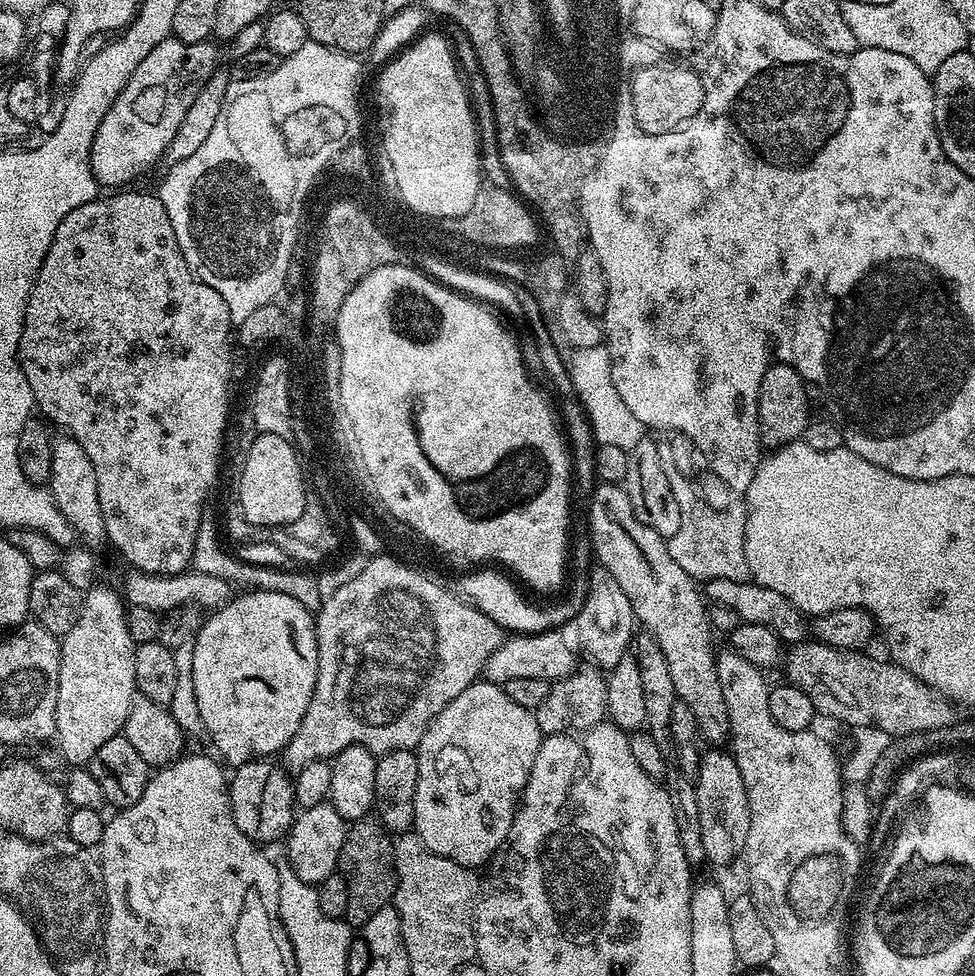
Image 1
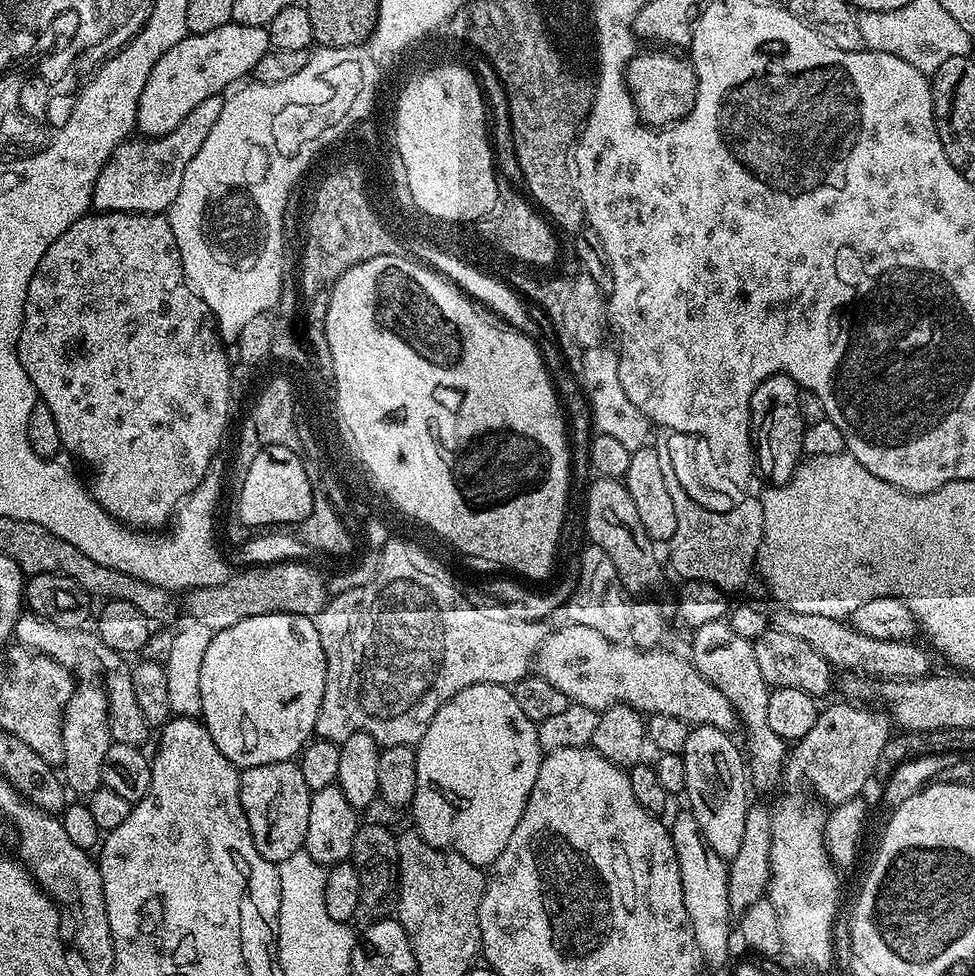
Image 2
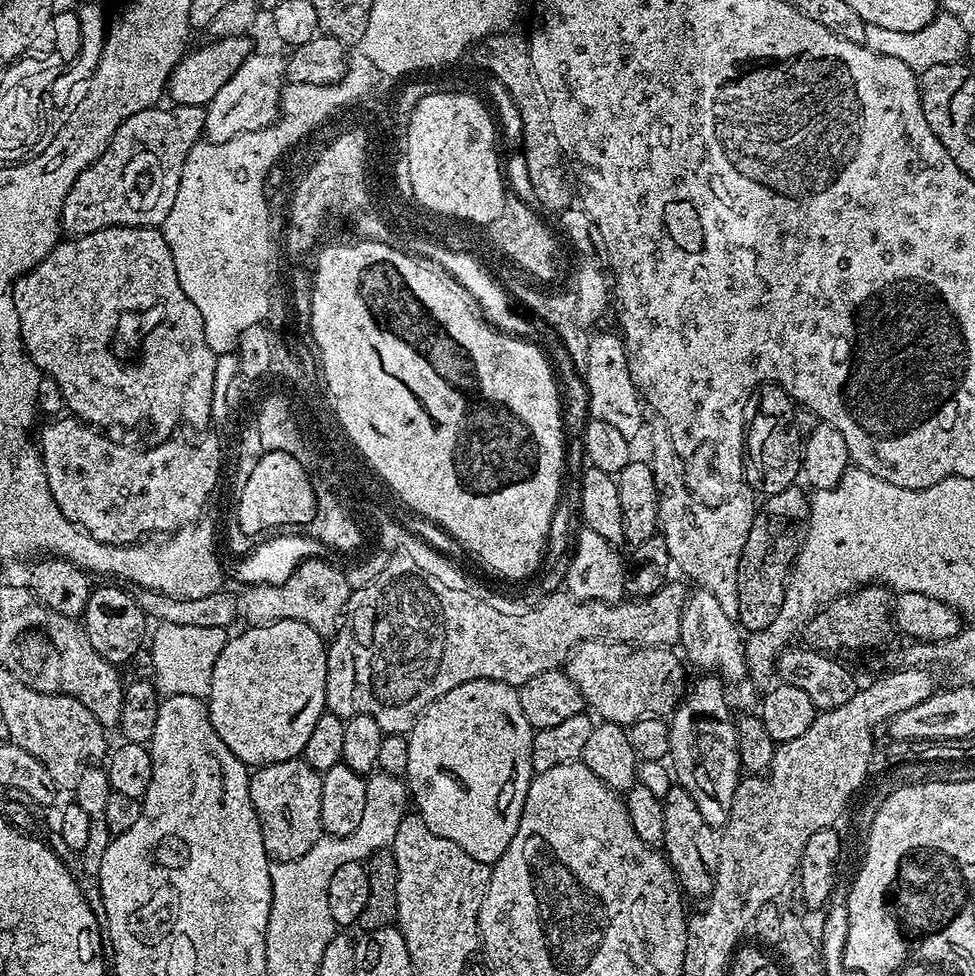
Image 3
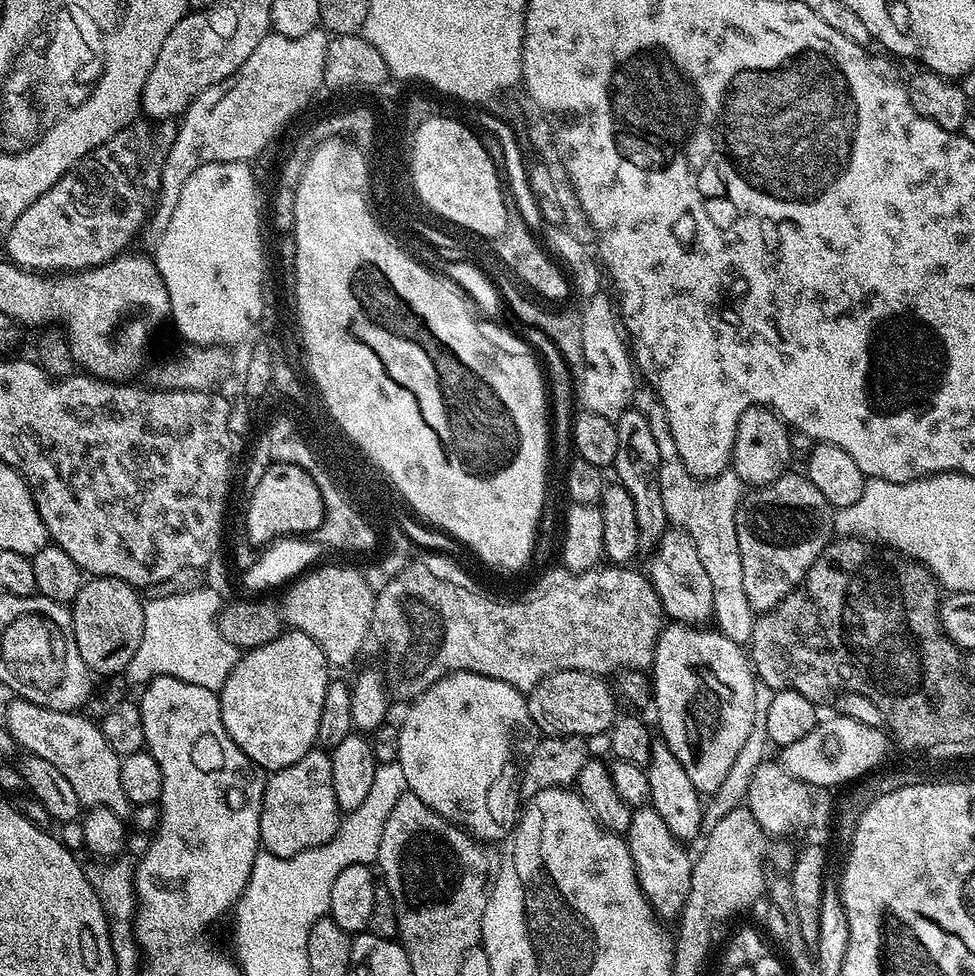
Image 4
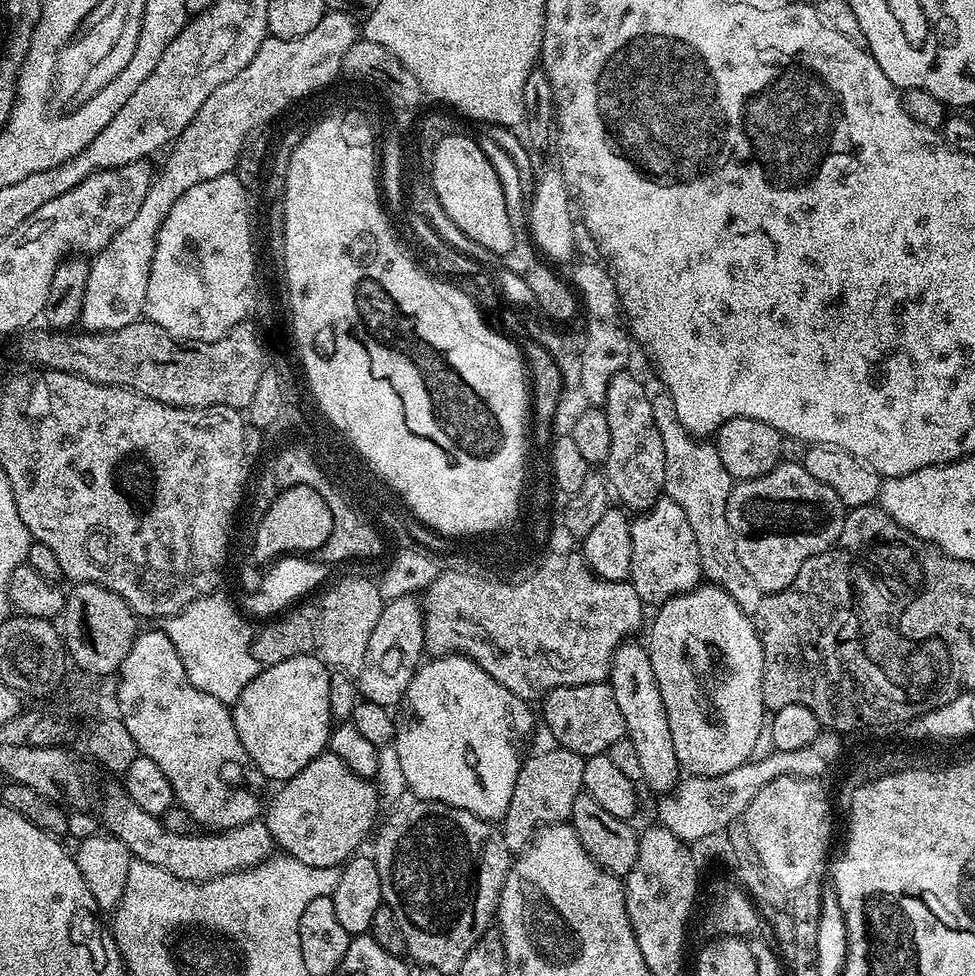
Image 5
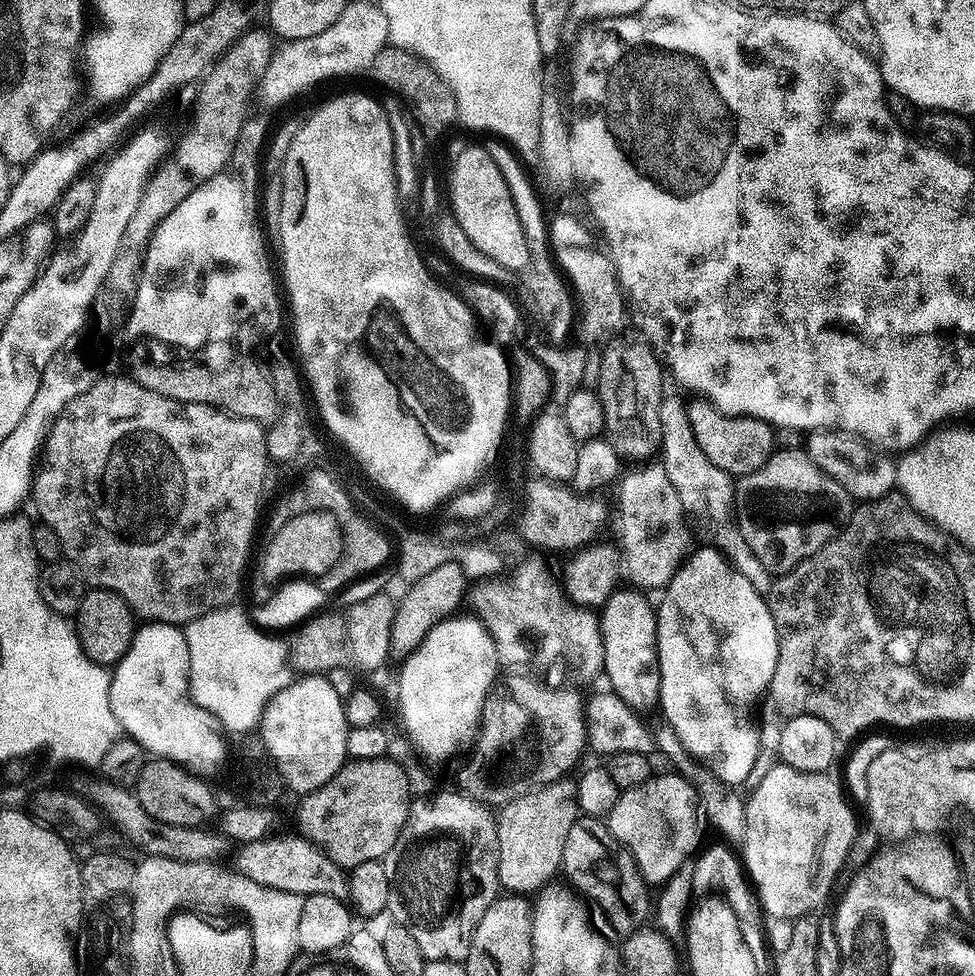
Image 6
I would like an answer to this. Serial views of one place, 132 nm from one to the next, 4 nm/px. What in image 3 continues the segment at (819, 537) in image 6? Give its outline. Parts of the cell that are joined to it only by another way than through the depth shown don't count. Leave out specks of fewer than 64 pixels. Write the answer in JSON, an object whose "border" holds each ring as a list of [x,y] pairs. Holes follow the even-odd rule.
{"border":[[[793,486],[782,490],[782,494],[767,497],[757,507],[750,534],[746,534],[742,562],[738,562],[738,614],[735,617],[745,633],[766,630],[782,610],[788,573],[792,571],[792,564],[808,530],[810,500],[805,489],[801,488]]]}

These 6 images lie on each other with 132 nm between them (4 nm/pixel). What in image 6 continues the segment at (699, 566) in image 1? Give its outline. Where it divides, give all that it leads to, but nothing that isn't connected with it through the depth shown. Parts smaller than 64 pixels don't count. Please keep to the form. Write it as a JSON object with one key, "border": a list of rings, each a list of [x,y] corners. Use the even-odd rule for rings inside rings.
{"border":[[[665,395],[660,402],[660,443],[662,445],[662,463],[666,470],[666,478],[670,478],[670,486],[678,490],[678,498],[682,502],[682,510],[691,527],[701,536],[705,545],[716,548],[728,560],[729,564],[754,586],[761,594],[772,587],[773,577],[767,568],[758,562],[758,558],[746,546],[734,515],[734,480],[727,472],[718,470],[706,454],[702,454],[702,446],[694,442],[694,430],[690,430],[690,418],[685,397]]]}

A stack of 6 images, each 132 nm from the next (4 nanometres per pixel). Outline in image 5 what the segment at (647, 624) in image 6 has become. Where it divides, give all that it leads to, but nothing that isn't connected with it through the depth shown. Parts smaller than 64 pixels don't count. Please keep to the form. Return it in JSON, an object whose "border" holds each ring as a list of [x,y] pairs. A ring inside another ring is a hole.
{"border":[[[625,642],[612,659],[610,683],[614,702],[622,710],[626,739],[634,742],[634,750],[642,765],[643,783],[655,794],[667,794],[680,783],[682,769],[678,754],[674,754],[674,738],[670,738],[670,722],[666,718],[666,706],[654,678],[654,666],[650,666],[648,649],[643,643]]]}

